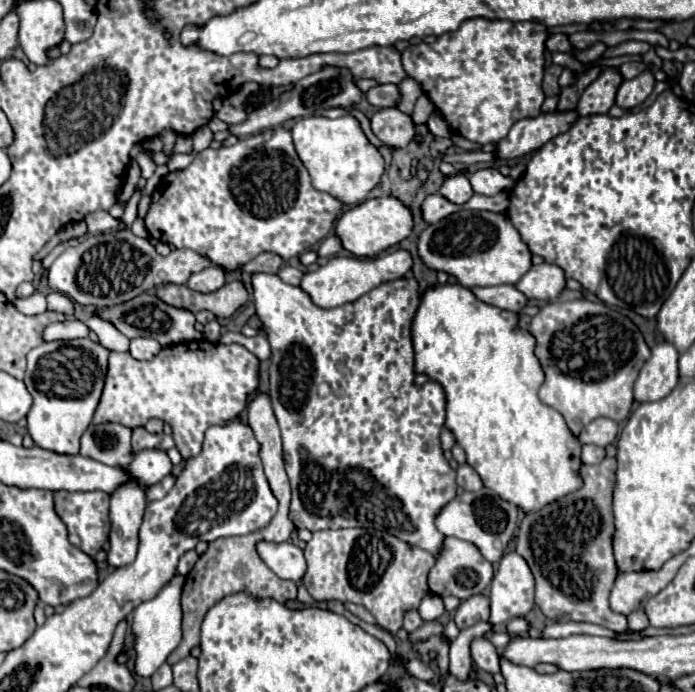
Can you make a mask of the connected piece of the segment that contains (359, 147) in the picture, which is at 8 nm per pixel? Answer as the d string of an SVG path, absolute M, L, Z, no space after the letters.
M326 116L298 118L292 128L292 138L314 188L340 198L344 204L364 202L368 192L380 182L380 176L384 174L382 154L368 142L354 116L340 116L334 120Z

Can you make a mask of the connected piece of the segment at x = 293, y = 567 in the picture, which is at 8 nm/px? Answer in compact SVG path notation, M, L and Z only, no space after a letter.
M260 540L260 542L256 542L256 552L262 558L262 562L278 578L292 580L292 582L302 580L302 576L306 572L306 560L298 546L294 546L290 542L274 544L274 542Z

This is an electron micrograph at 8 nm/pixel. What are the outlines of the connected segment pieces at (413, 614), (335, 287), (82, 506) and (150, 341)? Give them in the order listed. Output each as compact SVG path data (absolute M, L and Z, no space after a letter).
M408 610L406 612L406 616L404 616L404 630L406 632L412 632L412 630L416 630L418 626L422 626L422 618L420 618L420 614L418 614L418 610Z
M396 250L396 252L384 254L384 256L376 256L376 258L336 256L336 258L330 258L320 268L316 268L312 272L306 272L302 276L300 288L312 298L312 302L316 306L320 306L320 308L336 308L336 306L342 306L346 302L358 300L362 294L366 294L368 290L376 288L382 282L402 278L410 268L412 268L412 258L410 258L410 254L406 250Z
M58 490L54 492L56 500L56 512L64 520L68 528L68 540L78 546L88 556L94 556L106 542L110 532L110 520L108 520L108 502L110 496L106 492L66 492Z
M134 338L130 342L130 354L136 360L152 360L160 350L162 346L154 338Z

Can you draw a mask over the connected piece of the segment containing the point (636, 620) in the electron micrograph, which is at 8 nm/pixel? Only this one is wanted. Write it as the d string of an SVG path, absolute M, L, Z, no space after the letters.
M634 610L630 616L628 616L628 626L630 630L644 630L648 626L648 616L644 610Z

